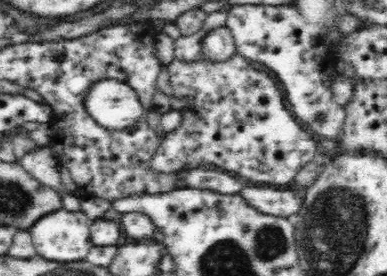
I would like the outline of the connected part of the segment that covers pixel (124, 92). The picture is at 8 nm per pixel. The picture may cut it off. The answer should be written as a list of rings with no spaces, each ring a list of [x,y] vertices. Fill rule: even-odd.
[[[102,79],[94,84],[86,104],[96,120],[110,128],[125,127],[145,113],[136,89],[118,79]]]

